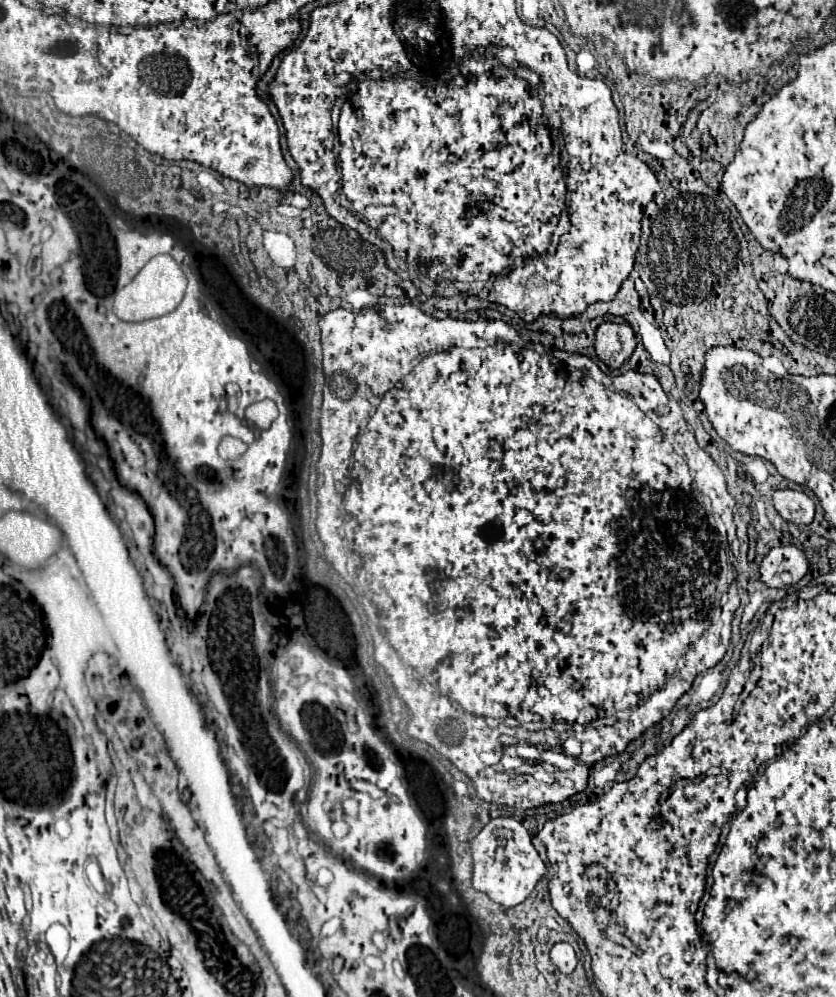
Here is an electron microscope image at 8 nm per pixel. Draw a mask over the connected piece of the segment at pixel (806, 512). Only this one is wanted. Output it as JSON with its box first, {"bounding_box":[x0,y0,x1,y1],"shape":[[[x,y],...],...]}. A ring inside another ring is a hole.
{"bounding_box":[773,489,815,525],"shape":[[[777,489],[773,493],[773,505],[783,519],[795,525],[807,525],[813,521],[815,515],[813,499],[795,489]]]}

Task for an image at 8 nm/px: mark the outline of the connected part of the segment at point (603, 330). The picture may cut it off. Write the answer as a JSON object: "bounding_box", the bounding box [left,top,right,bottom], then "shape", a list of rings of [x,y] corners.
{"bounding_box":[595,323,637,367],"shape":[[[601,323],[595,331],[597,357],[607,367],[621,367],[633,353],[637,341],[629,323]]]}

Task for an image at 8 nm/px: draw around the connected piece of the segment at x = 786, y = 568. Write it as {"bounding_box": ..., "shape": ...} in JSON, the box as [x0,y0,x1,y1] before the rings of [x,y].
{"bounding_box":[759,545,809,589],"shape":[[[783,545],[771,549],[763,557],[759,565],[759,575],[767,587],[787,589],[789,585],[795,585],[799,579],[803,579],[807,569],[809,563],[805,553],[795,545]]]}

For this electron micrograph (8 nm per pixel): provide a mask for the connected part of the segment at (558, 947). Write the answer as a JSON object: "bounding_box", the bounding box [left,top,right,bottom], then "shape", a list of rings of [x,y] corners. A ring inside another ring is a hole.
{"bounding_box":[551,943,577,975],"shape":[[[555,943],[551,947],[551,961],[557,965],[561,973],[571,975],[577,965],[577,955],[569,943]]]}

